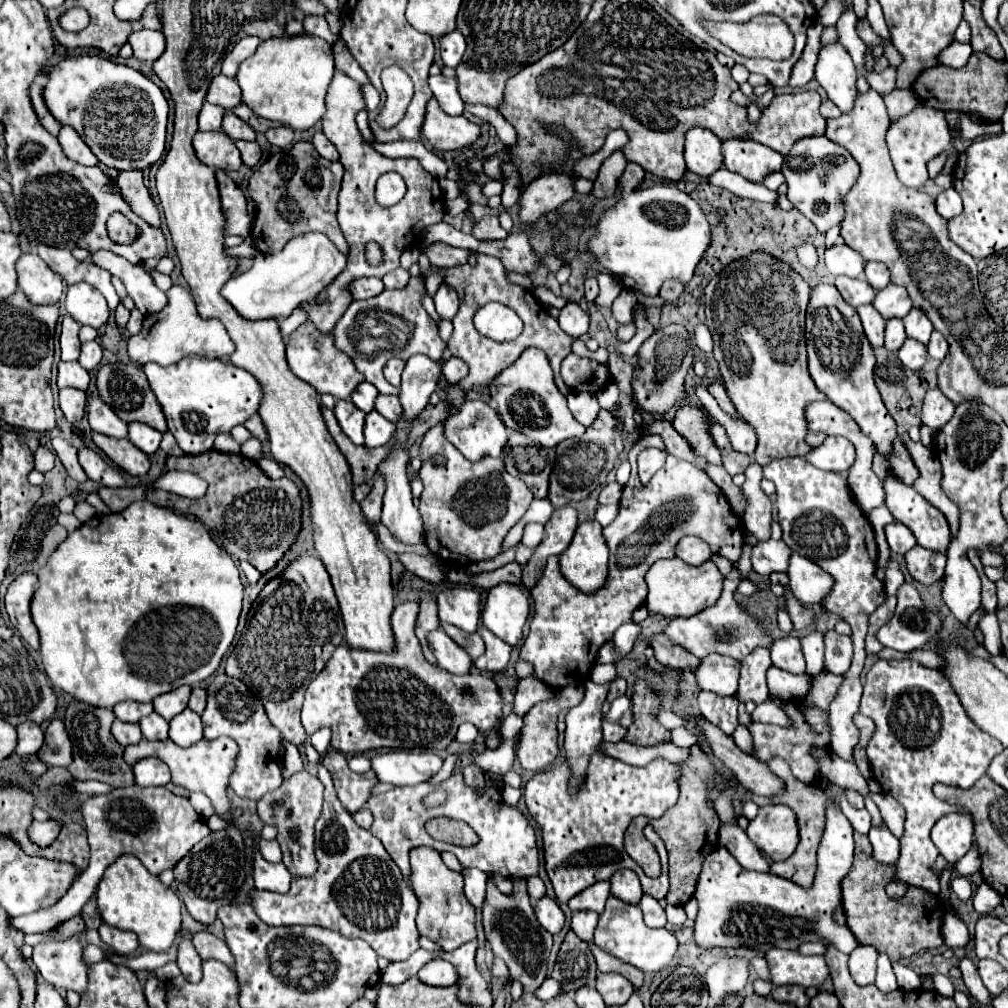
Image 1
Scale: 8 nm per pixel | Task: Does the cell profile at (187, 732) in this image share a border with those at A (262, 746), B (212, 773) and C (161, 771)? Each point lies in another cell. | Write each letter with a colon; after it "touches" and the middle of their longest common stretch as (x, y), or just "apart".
A: touches (202, 725)
B: touches (183, 746)
C: apart

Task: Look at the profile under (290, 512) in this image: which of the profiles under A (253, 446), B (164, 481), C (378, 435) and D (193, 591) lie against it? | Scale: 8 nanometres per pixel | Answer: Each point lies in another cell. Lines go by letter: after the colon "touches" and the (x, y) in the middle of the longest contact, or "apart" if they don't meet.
A: touches (248, 457)
B: touches (198, 476)
C: apart
D: touches (224, 550)

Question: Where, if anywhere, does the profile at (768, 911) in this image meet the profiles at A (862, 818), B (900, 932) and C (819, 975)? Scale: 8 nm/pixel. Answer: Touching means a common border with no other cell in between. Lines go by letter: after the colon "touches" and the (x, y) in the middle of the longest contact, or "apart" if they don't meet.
A: touches (846, 818)
B: touches (849, 870)
C: touches (780, 948)

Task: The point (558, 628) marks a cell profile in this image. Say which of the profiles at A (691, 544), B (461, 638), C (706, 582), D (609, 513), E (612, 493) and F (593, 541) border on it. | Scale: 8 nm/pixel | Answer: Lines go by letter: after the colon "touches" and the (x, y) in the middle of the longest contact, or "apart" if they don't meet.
A: touches (698, 538)
B: apart
C: touches (646, 573)
D: touches (614, 519)
E: touches (621, 495)
F: touches (607, 574)

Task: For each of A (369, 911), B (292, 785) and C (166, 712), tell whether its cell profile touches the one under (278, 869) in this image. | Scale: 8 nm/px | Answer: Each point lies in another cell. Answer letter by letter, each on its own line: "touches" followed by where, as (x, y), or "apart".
A: touches (276, 892)
B: touches (287, 868)
C: apart

